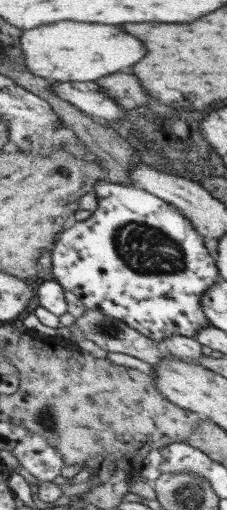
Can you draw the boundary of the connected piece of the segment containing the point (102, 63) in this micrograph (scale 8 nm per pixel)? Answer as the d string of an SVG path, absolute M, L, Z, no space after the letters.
M57 22L49 26L25 29L20 45L27 68L41 78L59 82L91 82L129 68L145 56L145 46L117 26L87 22Z

